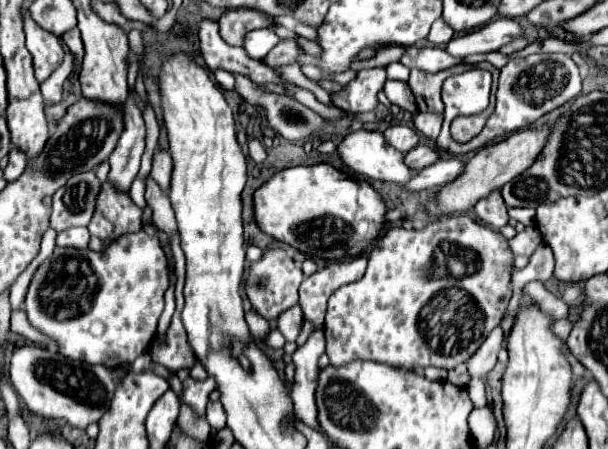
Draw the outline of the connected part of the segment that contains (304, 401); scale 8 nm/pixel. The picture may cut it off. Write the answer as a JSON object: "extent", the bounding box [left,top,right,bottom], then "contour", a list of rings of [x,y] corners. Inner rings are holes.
{"extent":[289,328,325,430],"contour":[[[319,328],[313,330],[307,342],[293,352],[295,382],[289,394],[297,418],[317,430],[319,426],[317,426],[317,408],[315,408],[313,390],[317,388],[317,370],[319,370],[317,360],[323,352],[325,352],[325,330]]]}

